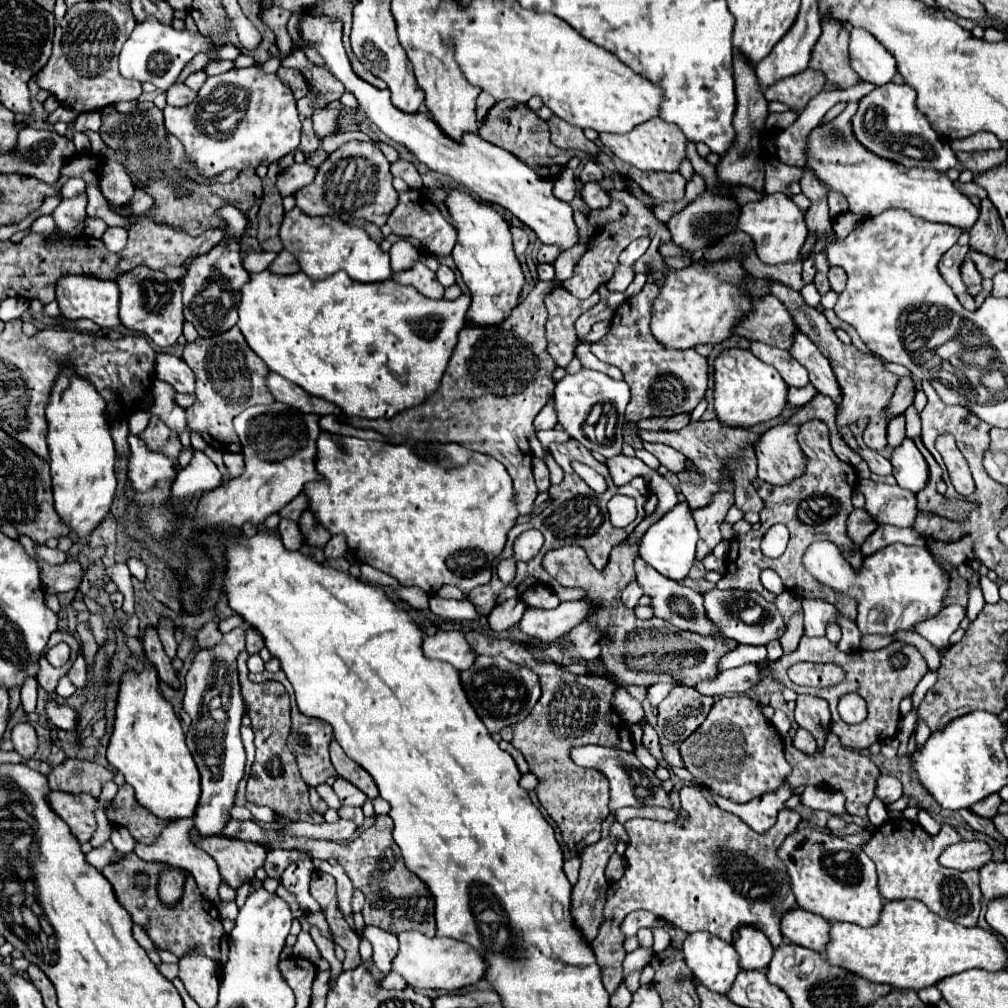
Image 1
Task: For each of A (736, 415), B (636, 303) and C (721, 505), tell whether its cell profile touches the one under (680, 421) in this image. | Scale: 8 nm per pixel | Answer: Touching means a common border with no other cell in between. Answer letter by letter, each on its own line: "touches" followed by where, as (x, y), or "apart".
A: apart
B: touches (662, 416)
C: apart

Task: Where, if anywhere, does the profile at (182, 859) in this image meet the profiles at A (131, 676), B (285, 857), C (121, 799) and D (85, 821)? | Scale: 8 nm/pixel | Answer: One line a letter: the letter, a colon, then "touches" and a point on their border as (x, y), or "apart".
A: touches (183, 818)
B: apart
C: touches (157, 838)
D: apart

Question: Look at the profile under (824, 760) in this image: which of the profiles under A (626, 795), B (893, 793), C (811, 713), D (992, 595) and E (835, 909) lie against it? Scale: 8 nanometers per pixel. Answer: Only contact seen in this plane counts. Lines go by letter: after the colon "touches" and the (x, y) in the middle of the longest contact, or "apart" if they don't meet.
A: apart
B: touches (875, 783)
C: touches (824, 742)
D: apart
E: apart

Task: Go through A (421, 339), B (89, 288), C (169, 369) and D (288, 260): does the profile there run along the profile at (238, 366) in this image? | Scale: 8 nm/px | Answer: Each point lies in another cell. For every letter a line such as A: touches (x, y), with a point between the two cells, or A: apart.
A: touches (251, 348)
B: apart
C: touches (192, 372)
D: apart

